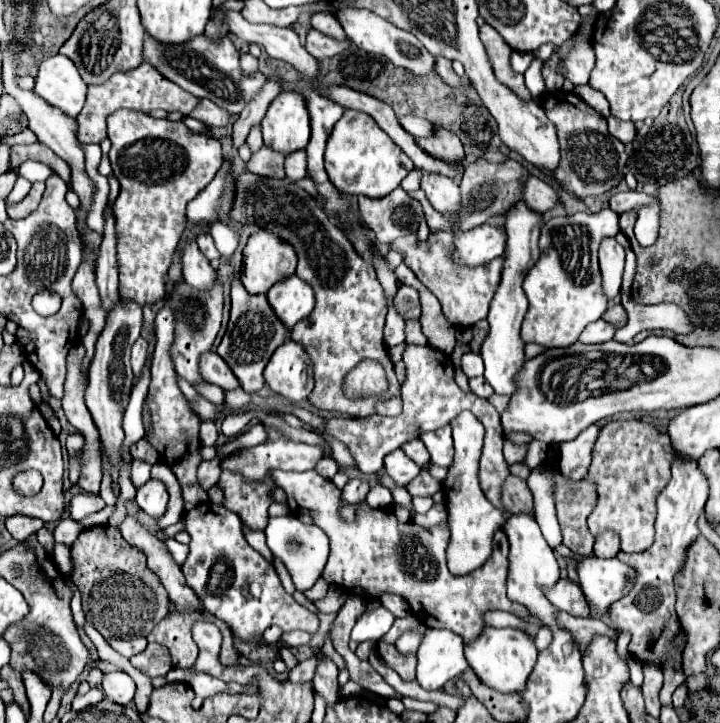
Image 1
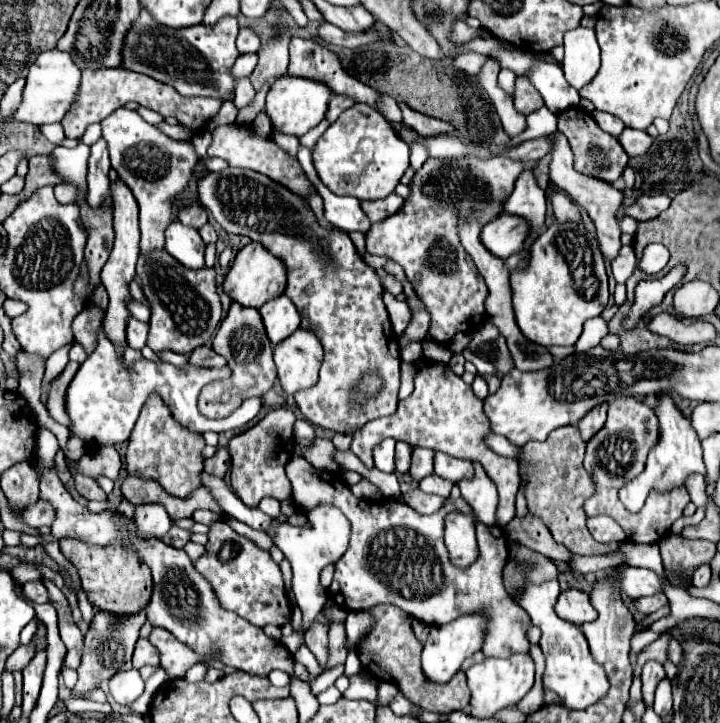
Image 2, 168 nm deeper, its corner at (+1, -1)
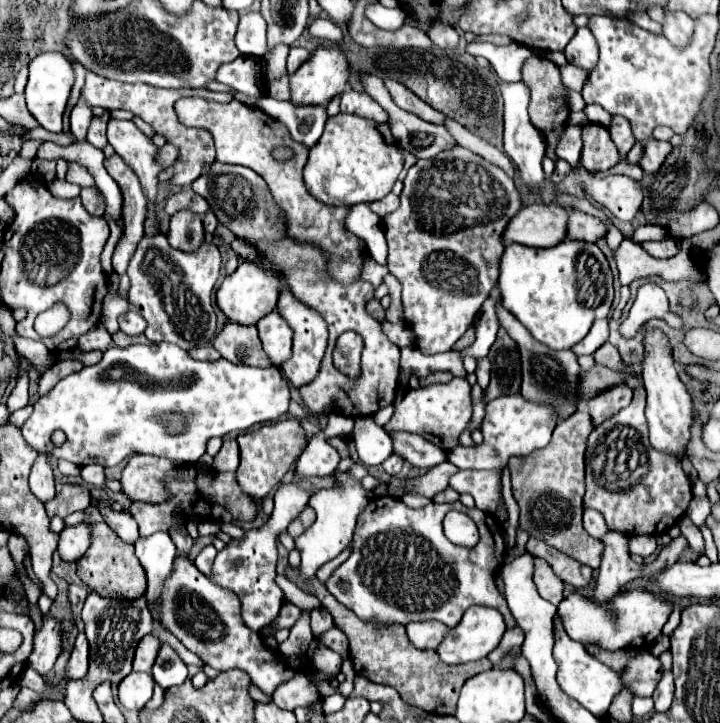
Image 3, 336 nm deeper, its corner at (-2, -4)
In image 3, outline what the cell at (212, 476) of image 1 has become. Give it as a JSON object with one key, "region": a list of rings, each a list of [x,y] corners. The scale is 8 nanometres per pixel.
{"region":[[[224,440],[220,452],[214,456],[212,468],[216,472],[236,472],[236,468],[238,468],[238,444],[236,444],[236,440]]]}

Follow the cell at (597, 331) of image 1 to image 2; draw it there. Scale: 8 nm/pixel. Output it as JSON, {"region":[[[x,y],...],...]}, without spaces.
{"region":[[[593,317],[593,319],[587,319],[585,321],[585,327],[583,327],[583,333],[579,337],[579,341],[575,343],[575,349],[579,353],[591,349],[591,347],[597,347],[599,341],[609,333],[607,329],[607,321],[601,319],[601,317]]]}

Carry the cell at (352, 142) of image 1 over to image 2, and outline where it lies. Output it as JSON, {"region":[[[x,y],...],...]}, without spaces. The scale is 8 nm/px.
{"region":[[[355,103],[319,137],[313,147],[313,165],[321,183],[335,195],[351,195],[361,201],[383,199],[393,193],[409,167],[409,145],[371,105]]]}

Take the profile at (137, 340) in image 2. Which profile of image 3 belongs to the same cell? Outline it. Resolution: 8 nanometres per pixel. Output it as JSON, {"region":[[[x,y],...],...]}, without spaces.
{"region":[[[132,310],[126,312],[124,316],[120,316],[118,322],[120,322],[120,330],[122,330],[124,334],[128,334],[128,336],[140,336],[140,334],[144,334],[144,330],[146,330],[144,318],[142,318],[138,312],[132,312]]]}

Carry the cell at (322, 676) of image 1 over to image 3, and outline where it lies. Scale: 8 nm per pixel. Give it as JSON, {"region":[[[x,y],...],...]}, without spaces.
{"region":[[[320,608],[320,610],[312,610],[312,634],[314,638],[318,640],[324,632],[328,632],[330,628],[334,628],[334,622],[332,622],[332,616],[326,608]]]}

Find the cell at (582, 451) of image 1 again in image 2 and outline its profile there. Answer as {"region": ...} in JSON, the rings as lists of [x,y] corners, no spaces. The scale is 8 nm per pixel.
{"region":[[[603,403],[603,405],[597,405],[597,407],[593,407],[591,411],[587,411],[587,415],[579,421],[579,431],[581,431],[581,437],[585,439],[585,441],[589,441],[601,427],[603,427],[603,423],[605,423],[605,417],[607,417],[607,403]]]}

